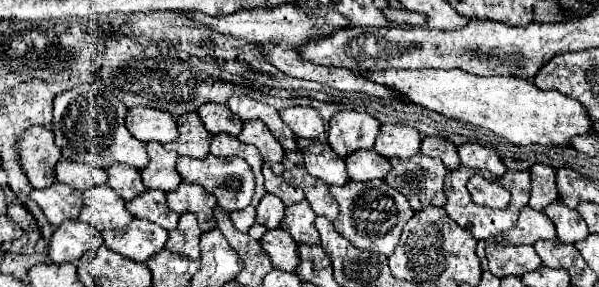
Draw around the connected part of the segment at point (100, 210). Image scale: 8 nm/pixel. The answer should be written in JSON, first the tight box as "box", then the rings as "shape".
{"box":[79,187,131,231],"shape":[[[91,187],[83,193],[85,205],[79,213],[79,221],[89,223],[97,231],[123,229],[131,223],[131,213],[125,209],[125,201],[111,191],[111,187]]]}

